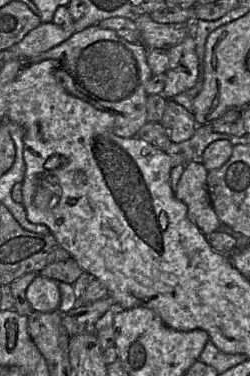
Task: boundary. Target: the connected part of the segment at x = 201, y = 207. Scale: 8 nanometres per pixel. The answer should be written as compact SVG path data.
M188 162L180 177L175 197L187 206L187 216L208 236L220 227L207 187L208 170L202 163Z

